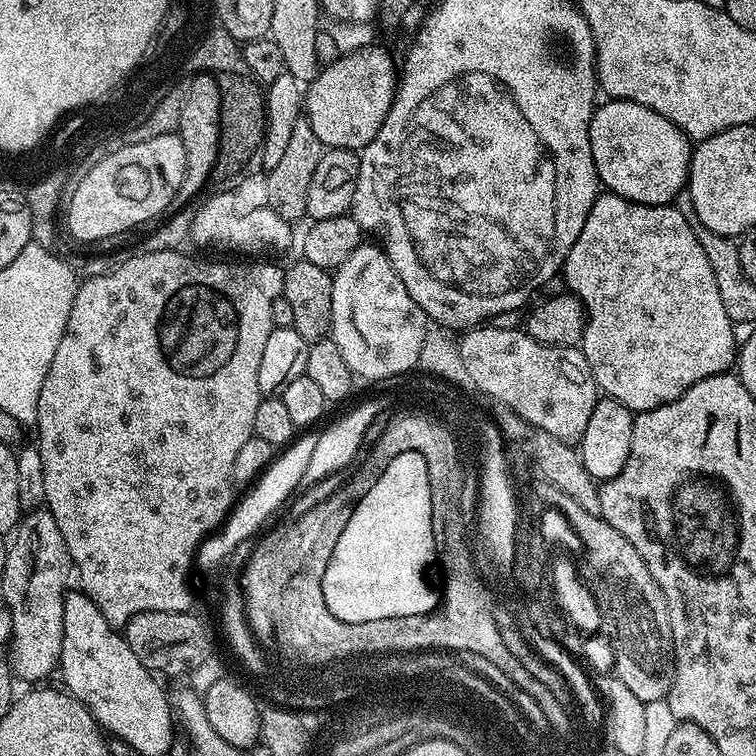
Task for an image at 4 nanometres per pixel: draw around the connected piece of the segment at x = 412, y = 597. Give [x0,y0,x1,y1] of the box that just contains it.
[320,454,438,623]

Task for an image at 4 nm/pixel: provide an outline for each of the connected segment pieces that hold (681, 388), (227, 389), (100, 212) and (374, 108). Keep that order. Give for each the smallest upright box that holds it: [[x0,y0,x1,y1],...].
[[562,194,738,414],[34,250,284,630],[67,134,186,244],[302,42,397,150]]

